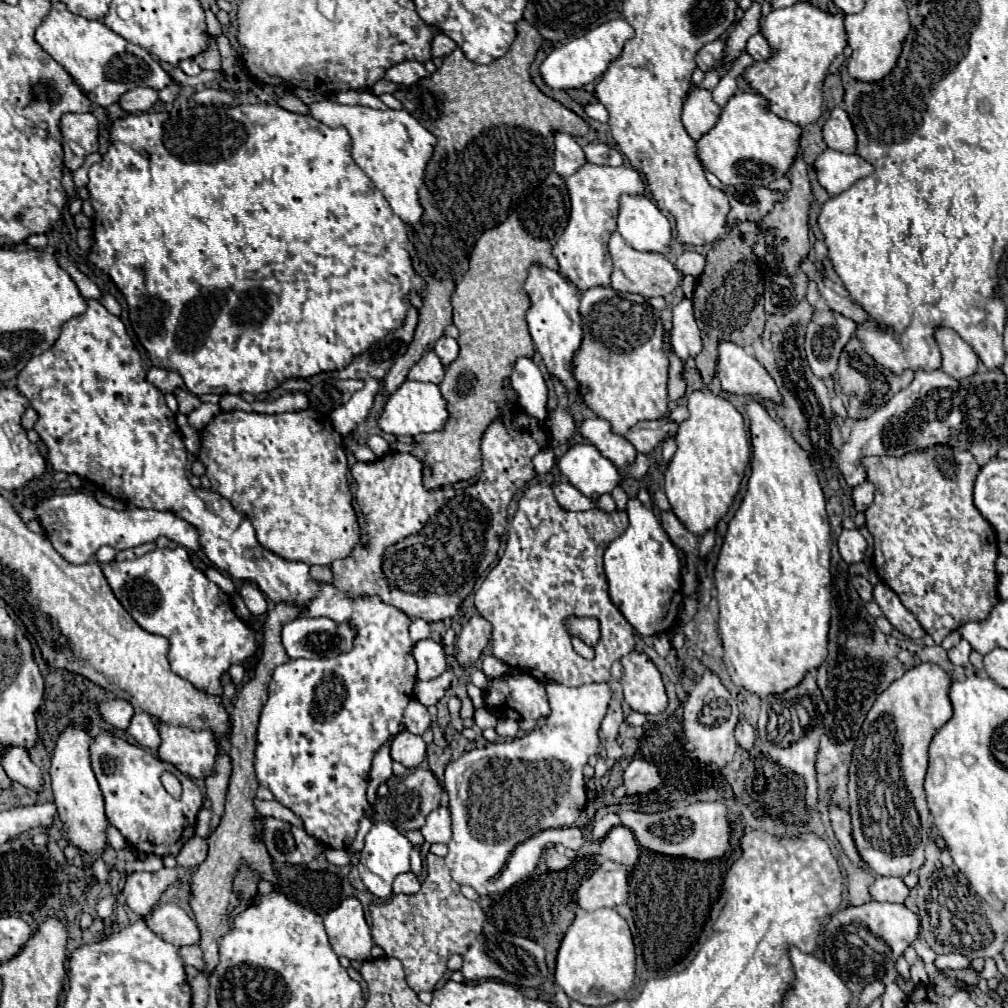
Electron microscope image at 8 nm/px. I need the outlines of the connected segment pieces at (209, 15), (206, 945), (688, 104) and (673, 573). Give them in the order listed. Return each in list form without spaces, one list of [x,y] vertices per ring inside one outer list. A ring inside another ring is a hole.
[[[206,9],[205,17],[208,34],[216,37],[220,36],[222,34],[222,26],[216,15],[210,9]]]
[[[276,604],[276,606],[274,606],[274,608],[272,608],[272,610],[270,610],[270,612],[268,612],[268,616],[266,616],[266,622],[264,622],[264,654],[262,654],[262,658],[260,658],[260,662],[258,662],[258,666],[256,666],[256,670],[254,670],[254,678],[252,678],[252,680],[250,680],[250,682],[248,682],[248,684],[246,684],[246,686],[242,686],[242,690],[240,690],[240,692],[238,692],[238,694],[236,694],[236,704],[234,704],[234,710],[232,710],[232,714],[230,714],[230,720],[232,720],[232,730],[230,730],[230,746],[232,746],[232,748],[230,748],[230,756],[232,756],[232,758],[230,758],[230,756],[228,756],[228,754],[226,754],[226,750],[224,750],[224,746],[222,746],[222,744],[218,744],[218,760],[216,760],[216,776],[212,776],[212,778],[208,778],[208,780],[206,780],[206,790],[208,790],[208,798],[210,798],[210,802],[212,802],[212,828],[216,828],[216,826],[218,826],[218,824],[220,824],[220,826],[218,826],[218,828],[216,828],[216,832],[214,832],[214,834],[210,834],[210,838],[208,838],[208,842],[206,842],[206,838],[200,838],[200,836],[194,836],[194,838],[192,838],[192,842],[186,842],[186,846],[184,846],[184,850],[180,850],[180,854],[178,854],[178,856],[176,856],[176,860],[178,860],[178,864],[180,864],[180,866],[184,866],[184,868],[194,868],[194,866],[198,866],[198,864],[200,864],[200,866],[198,866],[198,868],[196,868],[196,870],[194,870],[194,874],[192,874],[192,884],[190,884],[190,900],[188,900],[188,902],[190,902],[190,908],[192,908],[192,912],[194,912],[194,916],[196,916],[196,922],[198,922],[198,930],[200,930],[200,944],[198,944],[198,946],[200,946],[200,950],[202,950],[202,954],[204,954],[204,968],[202,968],[202,972],[204,972],[204,974],[206,974],[206,976],[210,976],[210,974],[212,974],[212,970],[214,970],[214,968],[216,968],[216,962],[218,962],[218,938],[220,938],[220,934],[226,934],[226,932],[228,932],[228,926],[230,926],[230,918],[231,918],[231,919],[232,919],[232,920],[233,920],[233,919],[234,919],[234,918],[235,918],[235,917],[236,917],[236,916],[237,916],[237,915],[238,915],[238,914],[240,914],[240,912],[243,912],[243,911],[244,911],[244,910],[245,910],[245,909],[246,909],[246,907],[247,907],[247,904],[248,904],[248,902],[249,902],[249,900],[250,900],[250,899],[251,899],[251,898],[252,898],[252,896],[253,896],[253,895],[254,895],[254,894],[255,894],[255,893],[256,893],[256,891],[257,891],[257,886],[258,886],[258,884],[259,884],[259,882],[260,882],[260,881],[261,881],[261,879],[260,879],[260,878],[259,878],[259,877],[258,877],[258,876],[257,876],[257,875],[256,875],[256,874],[255,874],[255,873],[253,873],[253,872],[252,872],[252,870],[251,870],[251,869],[250,869],[250,868],[249,868],[249,867],[248,867],[248,866],[242,866],[242,867],[241,867],[241,868],[240,868],[240,869],[239,869],[239,870],[238,870],[238,866],[240,866],[240,864],[242,864],[242,862],[250,862],[250,864],[252,864],[252,868],[254,868],[254,870],[256,870],[256,872],[260,872],[260,876],[262,876],[262,878],[264,878],[264,880],[268,880],[268,882],[272,882],[272,884],[276,884],[276,886],[280,886],[280,884],[282,884],[282,882],[280,882],[280,874],[278,874],[278,872],[276,872],[276,870],[274,870],[274,866],[272,866],[272,858],[270,858],[270,854],[268,854],[268,852],[266,852],[266,848],[264,848],[264,844],[262,844],[262,842],[256,842],[256,840],[254,840],[254,836],[256,836],[256,834],[258,834],[258,822],[256,822],[256,808],[254,808],[254,804],[252,804],[252,798],[254,798],[254,796],[256,796],[256,788],[258,788],[258,780],[256,780],[256,774],[254,774],[254,748],[256,748],[256,728],[258,728],[258,716],[260,716],[260,710],[262,710],[262,706],[264,706],[264,702],[266,702],[266,700],[268,700],[268,682],[270,682],[270,676],[272,676],[272,672],[274,672],[274,668],[276,668],[276,666],[280,666],[280,664],[284,664],[284,662],[288,662],[288,660],[290,660],[290,658],[288,658],[288,654],[286,654],[286,650],[284,650],[284,646],[282,646],[282,642],[280,642],[280,630],[282,630],[282,626],[284,626],[284,624],[288,624],[288,622],[292,622],[292,620],[294,620],[294,618],[298,618],[298,616],[300,616],[300,610],[296,610],[296,606],[288,606],[288,604]],[[232,890],[233,890],[233,892],[234,892],[234,893],[237,893],[237,894],[239,894],[239,895],[240,895],[240,898],[241,898],[241,901],[240,901],[240,903],[239,903],[239,904],[238,904],[238,905],[237,905],[237,906],[236,906],[236,898],[234,898],[234,894],[232,894]]]
[[[692,86],[684,100],[684,106],[682,106],[682,124],[684,124],[686,132],[694,140],[698,140],[718,122],[720,110],[722,108],[712,100],[710,90]]]
[[[632,498],[632,500],[628,500],[626,512],[630,518],[628,530],[620,538],[616,538],[604,552],[604,572],[608,578],[608,586],[610,586],[608,592],[610,592],[614,605],[618,607],[637,633],[641,636],[655,635],[672,627],[672,622],[669,620],[672,620],[673,598],[678,596],[677,603],[679,604],[682,600],[682,582],[680,582],[682,564],[680,564],[678,550],[670,542],[668,534],[664,534],[658,518],[654,516],[654,512],[650,508],[646,508],[638,498]]]

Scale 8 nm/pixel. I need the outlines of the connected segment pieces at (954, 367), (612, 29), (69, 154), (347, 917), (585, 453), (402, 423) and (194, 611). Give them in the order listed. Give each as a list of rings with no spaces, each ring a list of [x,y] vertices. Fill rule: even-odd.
[[[936,328],[934,338],[942,352],[942,370],[952,378],[966,378],[978,370],[978,356],[974,350],[950,328]]]
[[[616,18],[610,22],[600,24],[598,28],[586,32],[584,36],[570,40],[568,44],[552,50],[546,60],[540,64],[540,76],[544,84],[548,84],[554,90],[570,90],[570,88],[582,88],[588,82],[594,82],[594,78],[602,76],[608,68],[608,62],[620,56],[624,42],[632,38],[632,26],[624,18]]]
[[[90,112],[64,114],[60,118],[60,132],[66,168],[74,172],[84,163],[85,156],[98,150],[98,120]]]
[[[346,898],[336,910],[328,912],[324,918],[326,934],[330,944],[338,956],[346,956],[348,960],[366,962],[372,957],[371,930],[364,920],[362,904],[356,898]]]
[[[574,444],[568,448],[568,452],[558,460],[558,468],[574,488],[592,500],[612,492],[620,482],[616,466],[600,456],[592,444]]]
[[[406,380],[396,392],[392,392],[384,404],[384,410],[378,418],[378,426],[386,434],[394,436],[416,436],[422,432],[436,432],[448,420],[446,402],[440,394],[440,388],[430,382],[410,382]]]
[[[184,546],[154,550],[134,560],[102,564],[104,576],[124,610],[150,634],[168,638],[170,668],[194,688],[222,696],[222,676],[230,666],[242,664],[256,650],[254,630],[232,610],[230,596],[196,570]]]

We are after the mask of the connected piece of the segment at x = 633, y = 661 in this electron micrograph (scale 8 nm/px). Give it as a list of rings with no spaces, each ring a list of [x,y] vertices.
[[[632,650],[622,660],[622,678],[626,704],[640,714],[660,714],[668,706],[662,674],[656,664],[644,654]]]

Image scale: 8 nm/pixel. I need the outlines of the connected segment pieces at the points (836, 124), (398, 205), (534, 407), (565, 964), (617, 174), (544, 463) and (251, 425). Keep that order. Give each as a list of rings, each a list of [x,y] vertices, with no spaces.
[[[840,106],[832,110],[822,130],[824,130],[824,142],[828,148],[844,152],[844,154],[856,152],[856,134],[854,134],[852,122]]]
[[[330,98],[308,104],[310,116],[326,126],[344,126],[352,138],[352,158],[370,176],[374,186],[384,194],[392,212],[406,224],[414,224],[422,216],[418,188],[422,186],[424,168],[432,156],[436,138],[406,110],[374,110],[368,106],[346,106]]]
[[[518,358],[514,372],[510,376],[512,386],[520,398],[520,406],[528,410],[534,418],[546,418],[546,400],[548,388],[540,368],[534,364],[532,358]]]
[[[614,908],[580,912],[560,944],[554,978],[570,1000],[586,1006],[608,1006],[624,1000],[634,982],[634,940],[626,920]]]
[[[586,164],[580,166],[576,174],[566,178],[566,188],[570,194],[570,220],[560,240],[554,246],[554,256],[560,264],[560,274],[568,278],[568,282],[584,292],[592,286],[610,286],[612,274],[612,258],[608,254],[608,238],[616,230],[616,202],[620,194],[644,194],[642,176],[626,166],[596,166]]]
[[[552,448],[542,450],[540,454],[536,454],[532,462],[534,462],[534,468],[536,468],[538,474],[546,474],[552,468],[552,464],[554,464],[554,452],[552,452]]]
[[[306,408],[306,410],[298,410],[298,412],[284,412],[284,414],[256,414],[256,412],[242,412],[242,410],[230,410],[230,412],[220,412],[218,416],[212,418],[212,422],[200,432],[200,450],[196,454],[196,458],[206,466],[206,476],[212,482],[212,490],[222,494],[224,498],[228,498],[232,502],[232,506],[236,506],[236,510],[244,512],[254,530],[256,530],[256,538],[258,542],[286,558],[292,562],[306,562],[306,564],[332,564],[334,560],[342,560],[348,558],[352,554],[352,550],[360,544],[360,524],[358,524],[358,516],[356,510],[352,506],[352,494],[350,494],[350,486],[348,486],[348,458],[346,458],[346,450],[344,450],[344,442],[342,436],[334,430],[332,420],[326,412],[316,410],[316,408]]]

